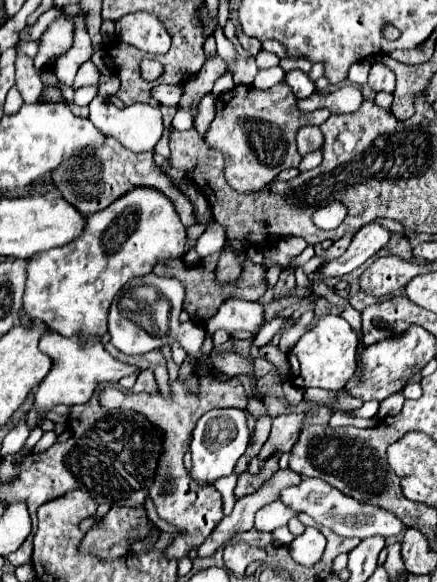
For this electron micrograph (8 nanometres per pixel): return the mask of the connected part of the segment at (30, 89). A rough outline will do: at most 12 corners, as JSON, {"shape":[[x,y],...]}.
{"shape":[[18,52],[16,88],[24,102],[38,102],[40,76],[32,58]]}

